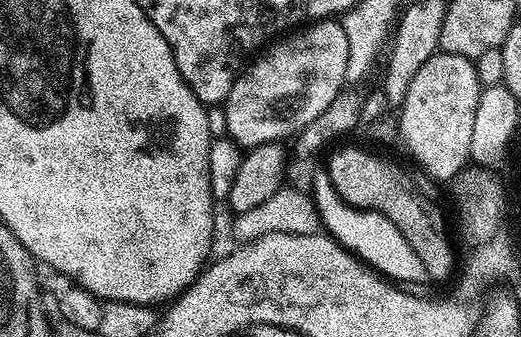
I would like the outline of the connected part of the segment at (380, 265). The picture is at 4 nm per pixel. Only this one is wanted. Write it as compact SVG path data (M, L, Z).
M321 168L314 172L311 197L317 206L322 227L340 246L344 246L349 253L357 255L366 266L397 284L430 281L427 268L423 268L423 260L415 256L415 248L407 244L403 232L399 232L399 228L395 228L395 224L391 224L387 216L377 214L374 210L357 210L347 205L339 196L339 192L335 192L329 179L328 169Z

